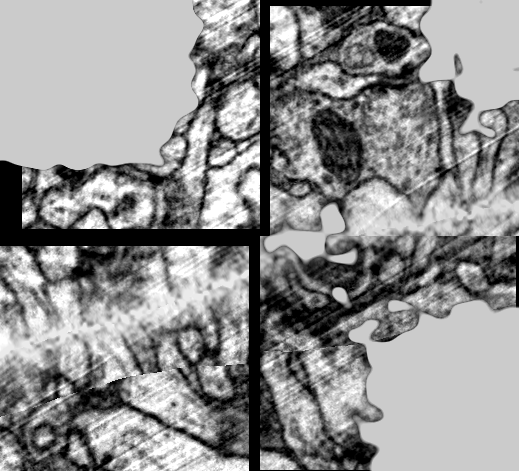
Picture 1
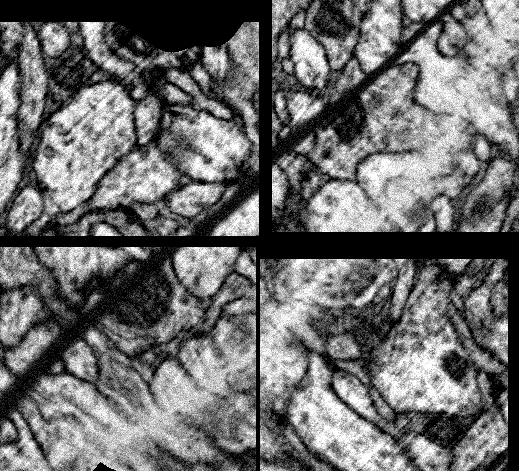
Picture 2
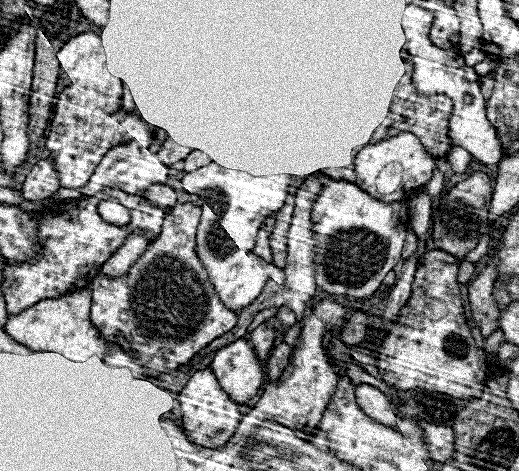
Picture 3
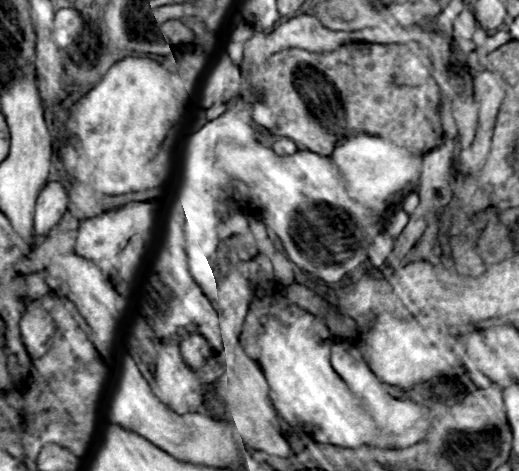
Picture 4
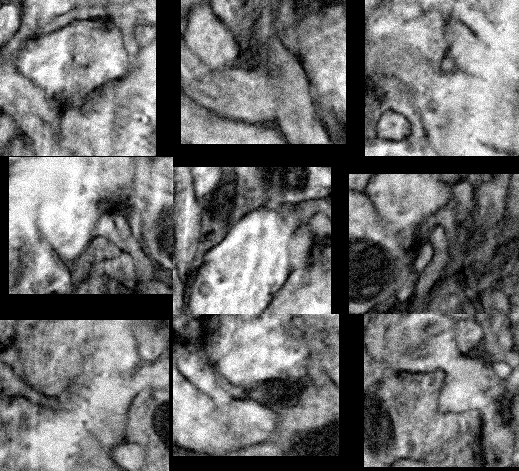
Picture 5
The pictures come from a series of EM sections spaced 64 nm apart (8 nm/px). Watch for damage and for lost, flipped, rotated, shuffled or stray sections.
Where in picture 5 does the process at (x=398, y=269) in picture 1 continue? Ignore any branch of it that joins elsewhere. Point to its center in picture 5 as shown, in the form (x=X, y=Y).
(x=407, y=292)

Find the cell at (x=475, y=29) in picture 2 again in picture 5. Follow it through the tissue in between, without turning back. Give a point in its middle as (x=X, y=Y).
(x=506, y=339)

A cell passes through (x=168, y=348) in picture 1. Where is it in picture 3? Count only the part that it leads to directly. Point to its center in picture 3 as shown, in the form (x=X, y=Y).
(x=209, y=416)

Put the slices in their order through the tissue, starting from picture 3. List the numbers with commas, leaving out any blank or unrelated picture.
3, 2, 5, 4, 1

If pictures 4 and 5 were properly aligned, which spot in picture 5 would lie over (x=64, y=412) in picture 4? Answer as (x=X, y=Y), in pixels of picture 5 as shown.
(x=400, y=78)

